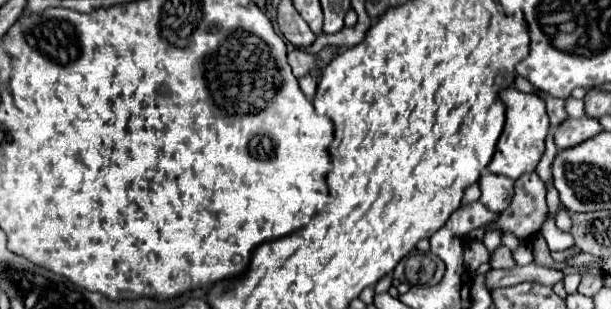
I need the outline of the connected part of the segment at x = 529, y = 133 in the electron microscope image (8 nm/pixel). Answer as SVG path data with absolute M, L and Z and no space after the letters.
M513 86L503 88L499 92L501 100L505 102L507 114L505 114L505 128L497 142L497 150L493 160L489 162L489 170L493 174L503 174L513 180L517 180L525 172L533 172L535 166L541 160L541 154L545 150L545 136L549 134L549 116L545 112L545 102L535 94L525 94Z

